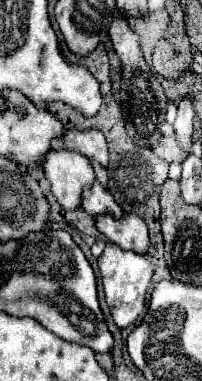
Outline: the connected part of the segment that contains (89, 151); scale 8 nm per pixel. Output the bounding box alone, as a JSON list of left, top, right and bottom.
[51,129,107,167]

